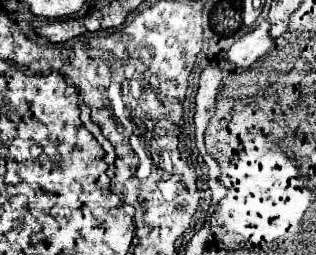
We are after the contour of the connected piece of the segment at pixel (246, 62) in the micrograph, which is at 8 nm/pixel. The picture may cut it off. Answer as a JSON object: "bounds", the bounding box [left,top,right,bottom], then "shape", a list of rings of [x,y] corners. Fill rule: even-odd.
{"bounds":[228,20,272,68],"shape":[[[264,20],[254,30],[250,30],[240,40],[236,40],[228,50],[228,62],[240,68],[252,66],[272,46],[272,38],[268,30],[270,30],[270,22]]]}

